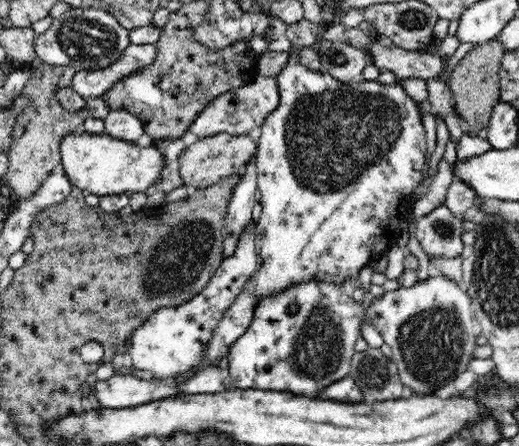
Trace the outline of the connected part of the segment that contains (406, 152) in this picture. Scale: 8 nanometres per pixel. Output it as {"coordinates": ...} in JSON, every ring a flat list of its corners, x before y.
{"coordinates":[[304,18,298,22,287,25,286,36,291,43,293,43,293,50,288,53,289,62,287,62,285,68,275,76,278,80,279,87,279,106,267,116,265,122,262,124,262,133,259,137,258,152,255,158,258,189,261,193,260,203,262,206,260,219,254,228,256,232,254,243,257,260,255,272,251,273,251,276,243,285,242,291,235,297,235,300,223,313,223,316,220,317,219,322,213,329,211,338,208,340,208,344,204,348,204,357,201,358,201,364,199,366,193,366,187,374,177,374,176,377,154,377,152,380,143,380,138,374,119,374,120,368,124,366,124,355,117,352,112,361,115,374,111,376,109,380,98,380,95,384,97,400,103,409,122,411,143,407,145,404,154,403,155,400,171,399,172,397,181,396,180,385,183,385,187,380,195,377,196,373,199,373,202,368,219,367,219,361,229,355,233,344,235,344,235,340,247,332,249,324,251,324,253,318,255,318,255,313,253,312,255,312,257,304,259,304,263,298,269,298,269,296,273,296,275,292,285,290,289,284,301,284,303,280,345,285,344,283,347,282,349,278,357,278,361,268,365,268,368,264,373,264,375,260,384,256,389,250,389,247,399,240,399,236,401,236,401,232,403,232,405,226,404,221,409,210,410,198,413,194,413,190,415,190,422,181,421,178,423,178,423,176,421,170,423,170,423,166,425,166,425,153,427,152,427,140,425,138,427,138,427,136,425,135,425,128,421,121,419,102,416,101,414,97,410,97,407,94,405,85,401,83,395,82,392,85,387,85,379,83,377,80,366,81,362,79,344,83,332,77,328,72,309,70,302,66,302,64,299,64,296,59,297,50,301,47,311,47,315,42,318,42,322,29,322,27]]}

